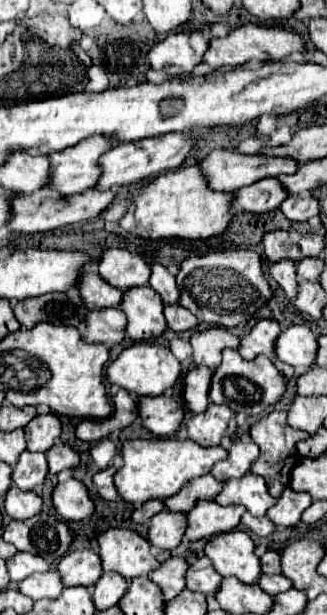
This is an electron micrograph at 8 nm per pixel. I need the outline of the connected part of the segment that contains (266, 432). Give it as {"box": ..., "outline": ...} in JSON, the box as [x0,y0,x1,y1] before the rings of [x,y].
{"box":[250,411,308,497],"outline":[[[272,411],[268,413],[266,417],[258,419],[256,423],[252,423],[250,427],[250,435],[254,439],[254,443],[260,447],[260,455],[258,459],[252,463],[250,471],[264,477],[266,479],[266,485],[268,485],[268,491],[272,497],[280,497],[282,489],[288,487],[288,481],[290,481],[290,469],[298,463],[300,455],[296,451],[296,443],[306,439],[308,433],[302,433],[298,429],[292,429],[288,423],[286,423],[286,413],[284,411]]]}

